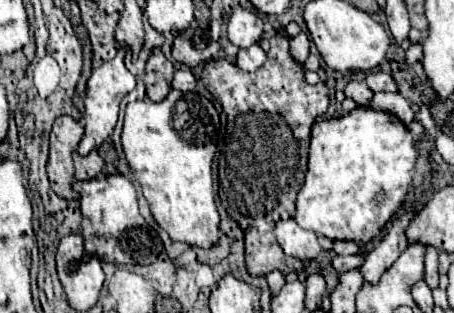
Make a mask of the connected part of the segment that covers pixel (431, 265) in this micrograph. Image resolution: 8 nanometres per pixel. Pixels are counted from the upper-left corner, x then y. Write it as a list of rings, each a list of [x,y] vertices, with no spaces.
[[[426,248],[426,274],[424,274],[424,282],[430,288],[438,286],[438,250],[436,248]]]

